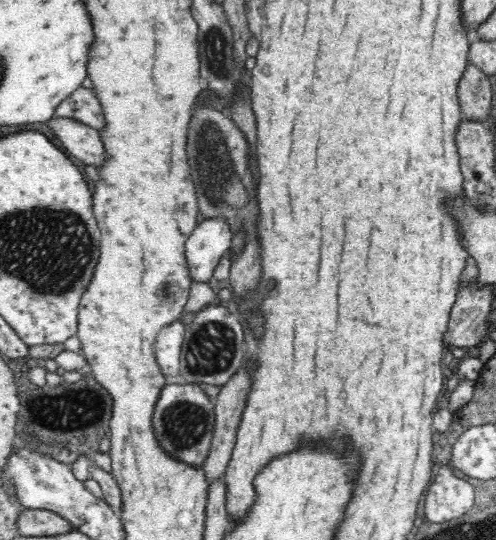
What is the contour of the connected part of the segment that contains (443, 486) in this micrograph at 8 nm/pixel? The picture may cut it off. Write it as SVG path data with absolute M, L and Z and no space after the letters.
M451 465L441 466L425 498L428 513L435 521L462 518L474 506L474 488L455 477Z

